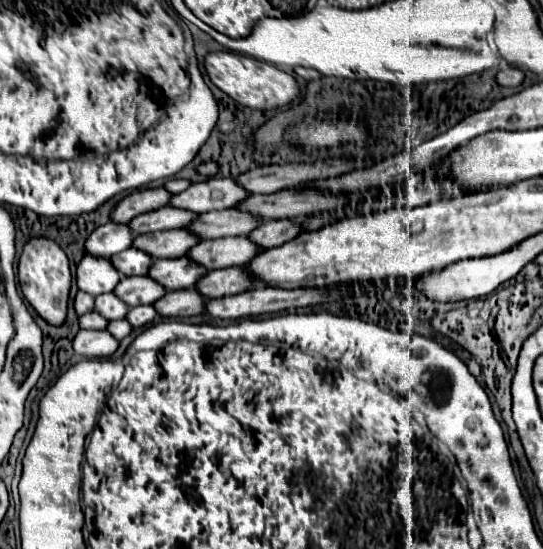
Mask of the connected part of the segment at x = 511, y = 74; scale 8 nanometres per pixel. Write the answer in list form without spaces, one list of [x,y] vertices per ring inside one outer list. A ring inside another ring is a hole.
[[[509,67],[509,69],[499,71],[499,73],[495,75],[495,79],[497,79],[497,83],[499,83],[501,87],[517,87],[517,85],[521,85],[521,81],[523,81],[523,71]]]

